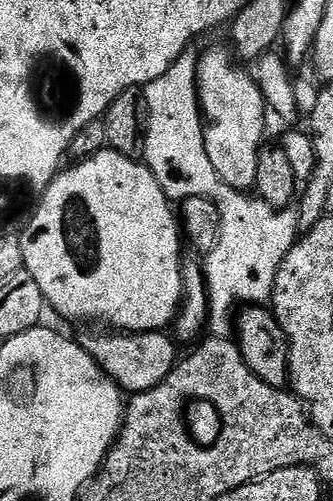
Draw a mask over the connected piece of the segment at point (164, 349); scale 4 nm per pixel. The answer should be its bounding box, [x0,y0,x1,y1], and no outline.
[79,333,178,395]

